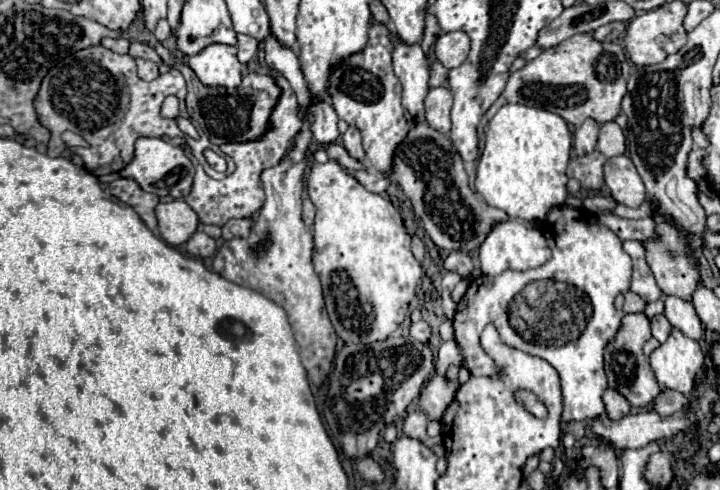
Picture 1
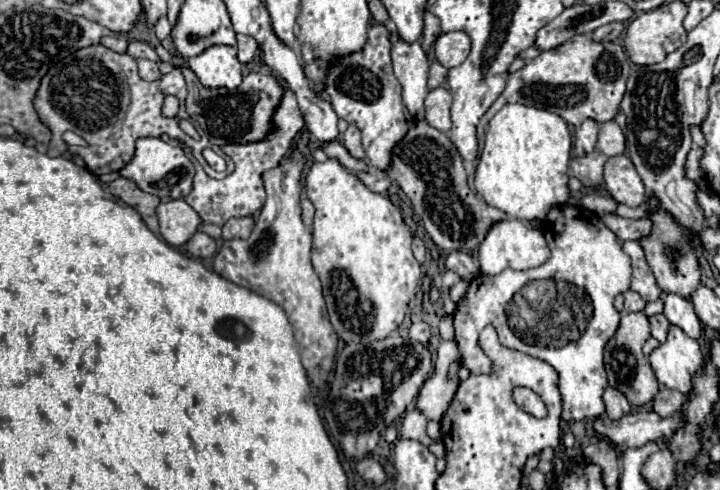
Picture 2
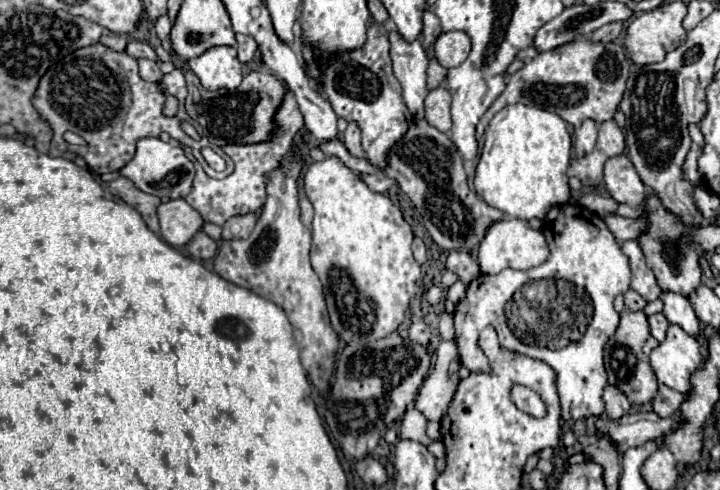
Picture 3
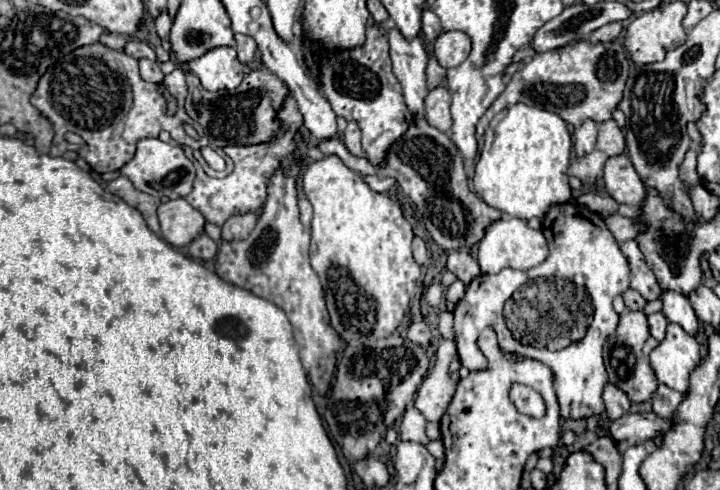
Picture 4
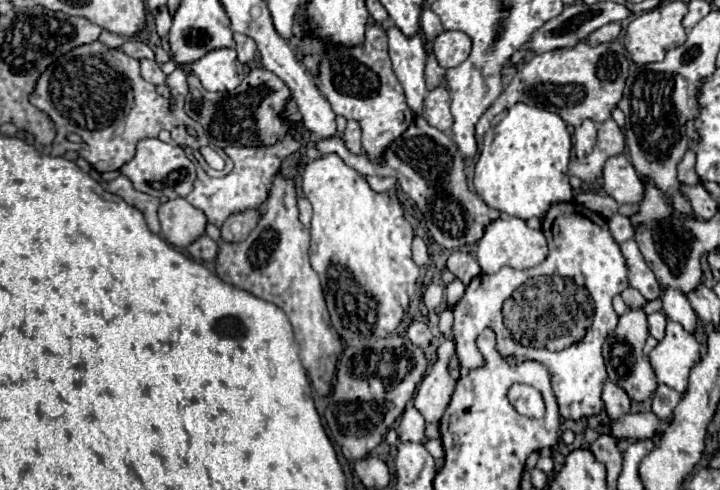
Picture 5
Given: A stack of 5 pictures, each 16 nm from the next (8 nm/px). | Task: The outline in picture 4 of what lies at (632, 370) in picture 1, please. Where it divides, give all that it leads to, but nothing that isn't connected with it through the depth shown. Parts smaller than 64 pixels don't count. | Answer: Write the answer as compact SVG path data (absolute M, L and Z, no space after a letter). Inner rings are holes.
M628 310L620 316L616 332L604 344L604 364L608 370L608 380L618 388L622 388L632 402L646 402L648 398L652 398L652 394L658 388L654 370L642 352L642 346L648 336L650 332L648 332L646 314L642 310Z

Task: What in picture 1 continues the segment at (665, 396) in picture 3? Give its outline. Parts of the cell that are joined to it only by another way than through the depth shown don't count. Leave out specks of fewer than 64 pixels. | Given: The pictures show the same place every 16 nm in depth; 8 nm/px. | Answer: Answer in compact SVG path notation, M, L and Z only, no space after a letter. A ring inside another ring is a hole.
M664 388L660 392L660 396L656 396L656 400L654 400L654 412L658 412L660 416L672 416L676 412L682 412L688 402L690 402L688 396L680 394L676 390Z

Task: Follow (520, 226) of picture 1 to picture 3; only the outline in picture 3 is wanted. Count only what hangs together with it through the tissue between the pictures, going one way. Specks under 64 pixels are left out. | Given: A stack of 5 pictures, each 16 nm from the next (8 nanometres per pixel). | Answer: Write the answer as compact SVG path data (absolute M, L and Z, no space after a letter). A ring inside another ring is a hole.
M504 218L494 222L478 248L478 264L482 274L498 274L504 268L528 270L542 264L548 258L548 244L540 230L532 230L524 220Z

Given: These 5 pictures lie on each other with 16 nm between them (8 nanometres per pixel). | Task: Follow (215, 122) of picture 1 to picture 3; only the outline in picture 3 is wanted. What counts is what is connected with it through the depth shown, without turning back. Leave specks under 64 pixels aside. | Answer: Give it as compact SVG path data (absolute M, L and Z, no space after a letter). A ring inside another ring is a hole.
M186 70L186 82L188 82L188 98L186 98L186 112L192 120L196 120L202 128L204 134L208 136L212 146L228 146L228 144L260 144L260 142L268 142L272 140L272 136L280 130L280 126L276 124L276 108L280 108L288 88L282 84L280 78L276 78L272 72L266 70L258 70L258 72L250 72L242 84L236 90L218 90L218 92L210 92L206 90L200 80L196 78L196 74L192 70Z

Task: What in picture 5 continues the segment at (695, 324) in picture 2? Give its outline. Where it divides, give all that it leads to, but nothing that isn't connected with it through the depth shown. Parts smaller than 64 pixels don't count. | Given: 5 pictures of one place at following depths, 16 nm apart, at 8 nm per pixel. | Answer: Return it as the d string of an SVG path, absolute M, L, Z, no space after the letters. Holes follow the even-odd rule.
M664 288L662 290L662 304L664 304L664 314L670 320L680 322L686 330L694 332L696 328L696 314L692 306L688 304L686 296L682 292L676 292L674 288Z

